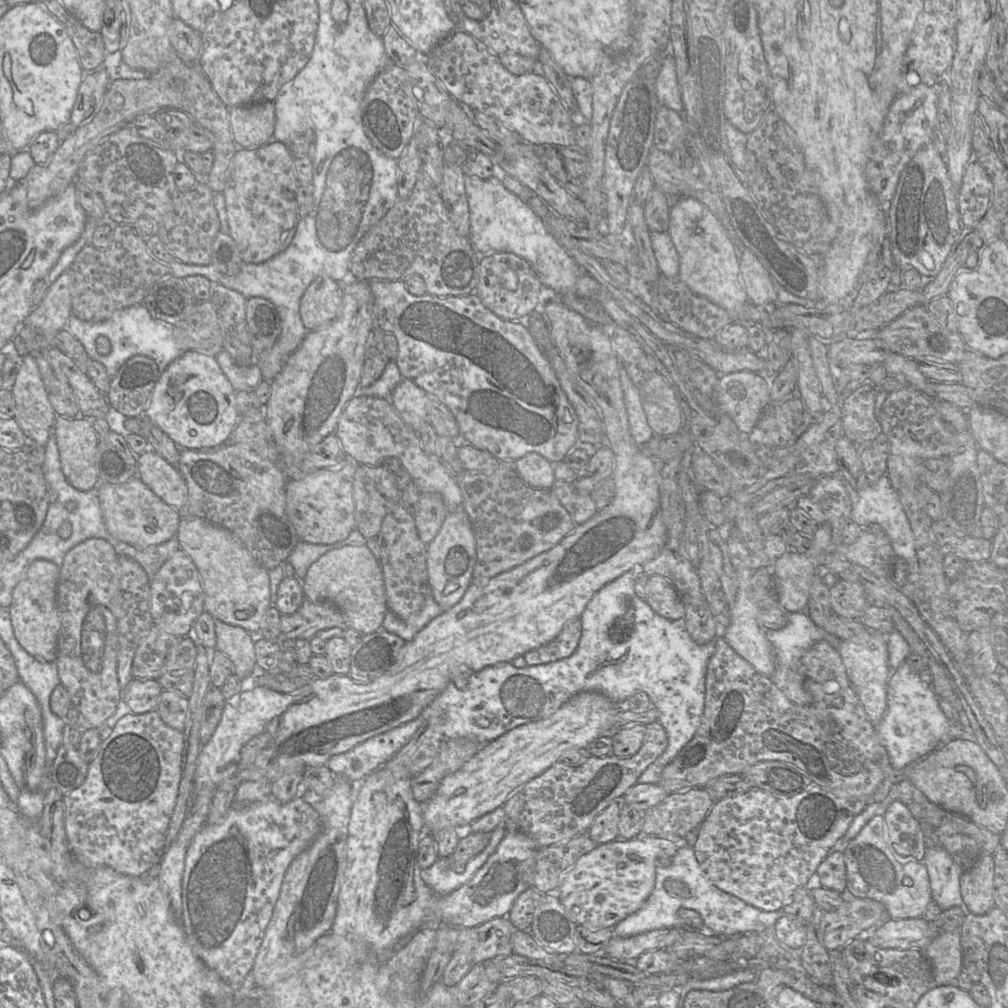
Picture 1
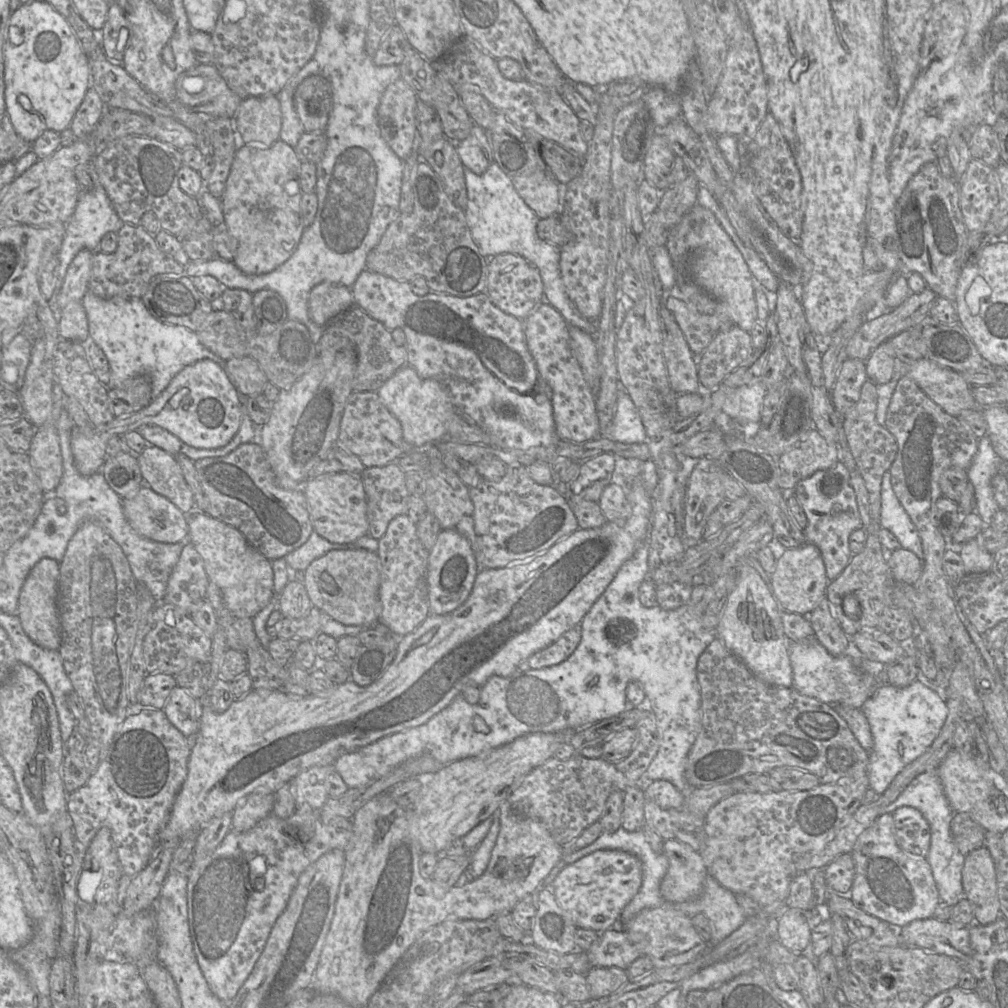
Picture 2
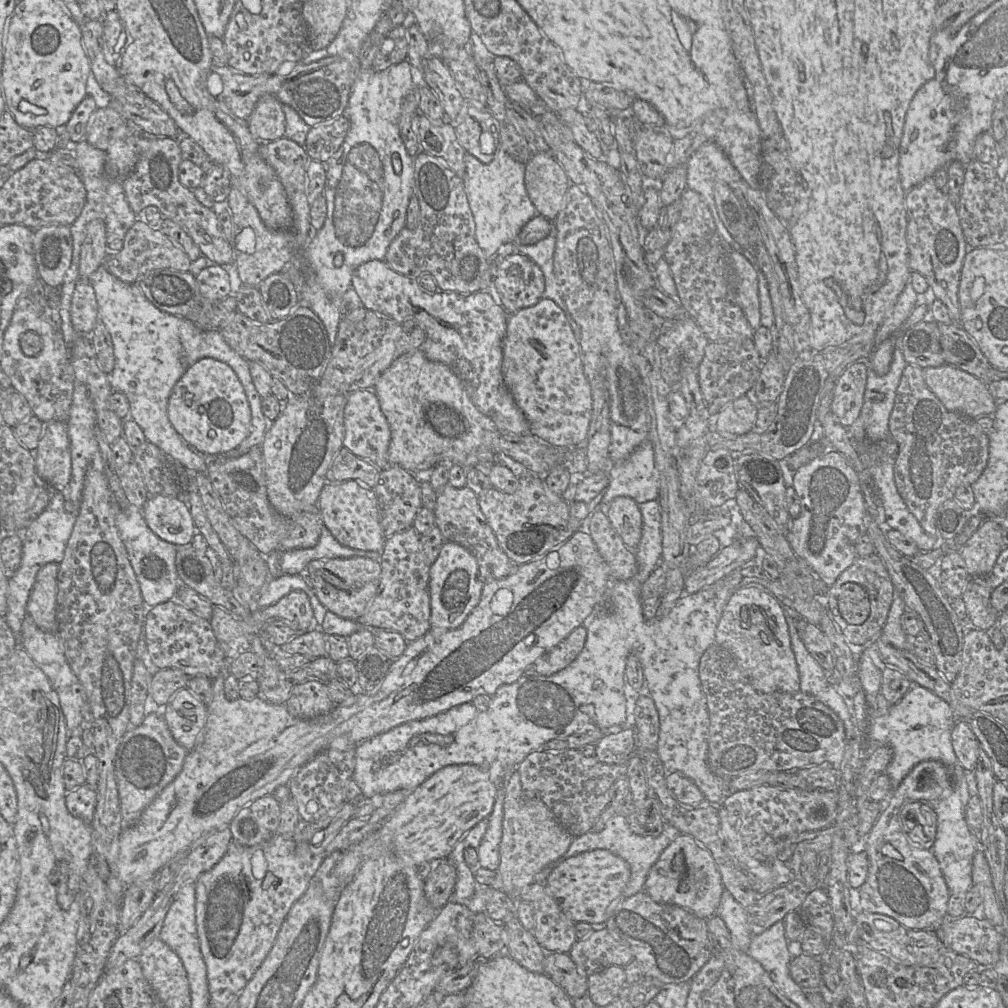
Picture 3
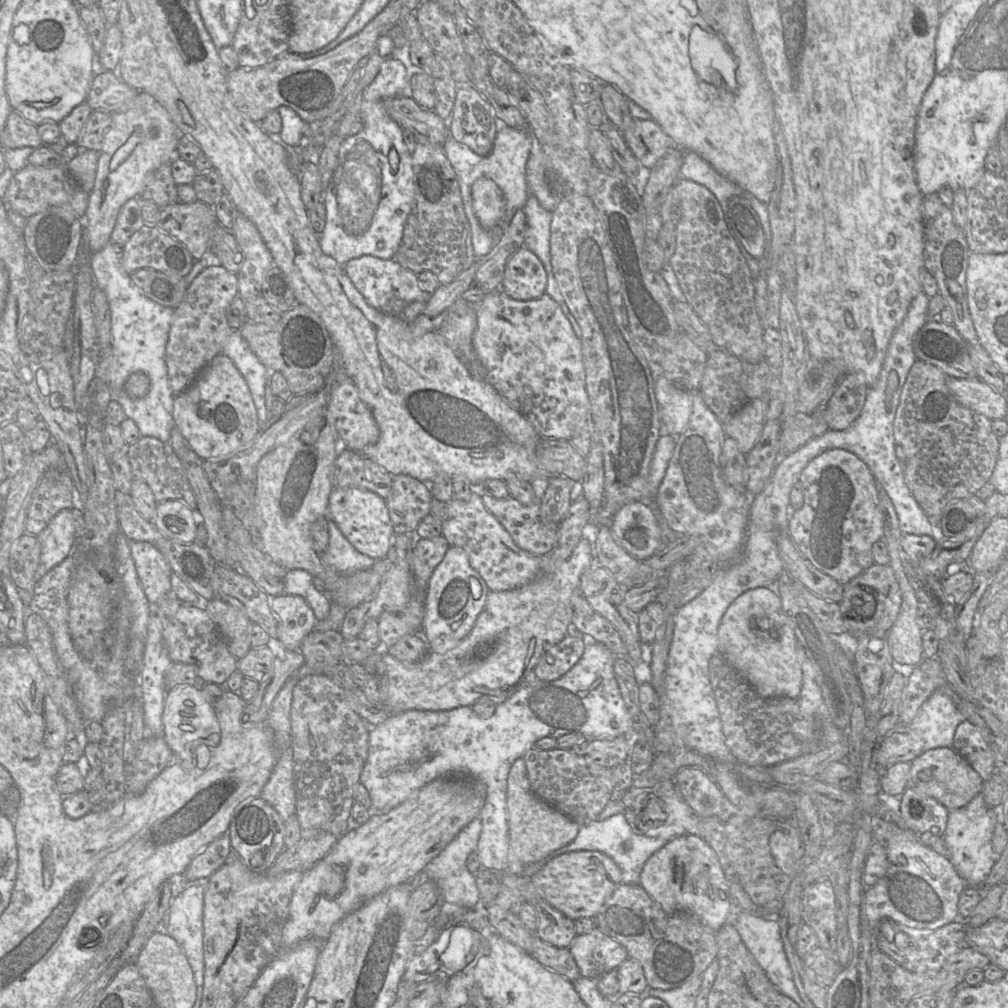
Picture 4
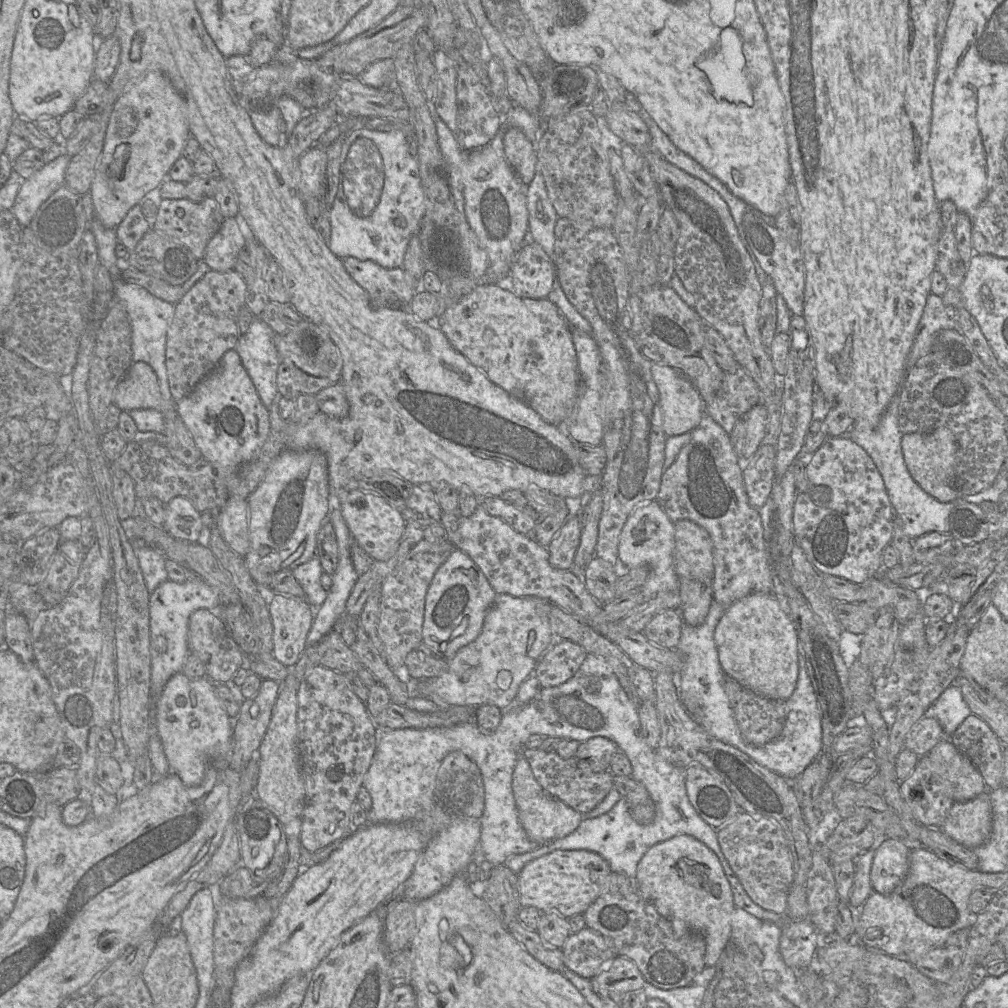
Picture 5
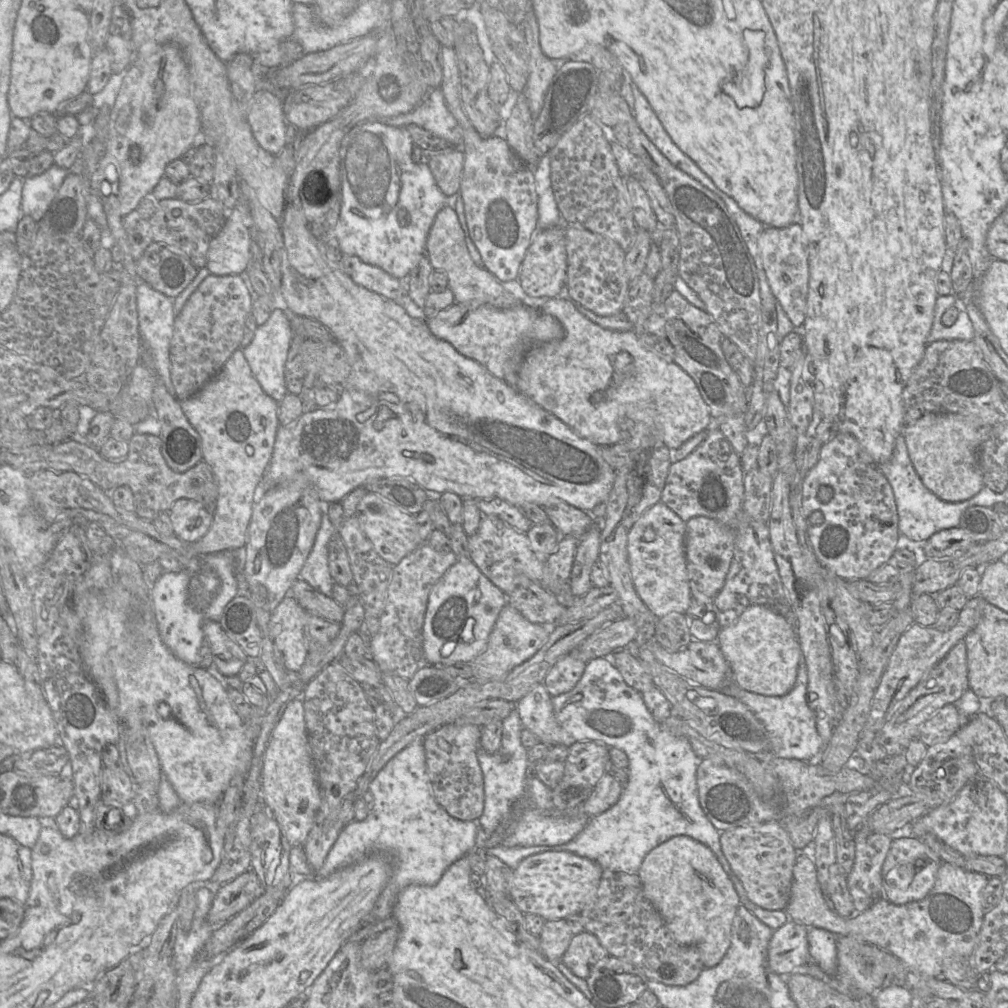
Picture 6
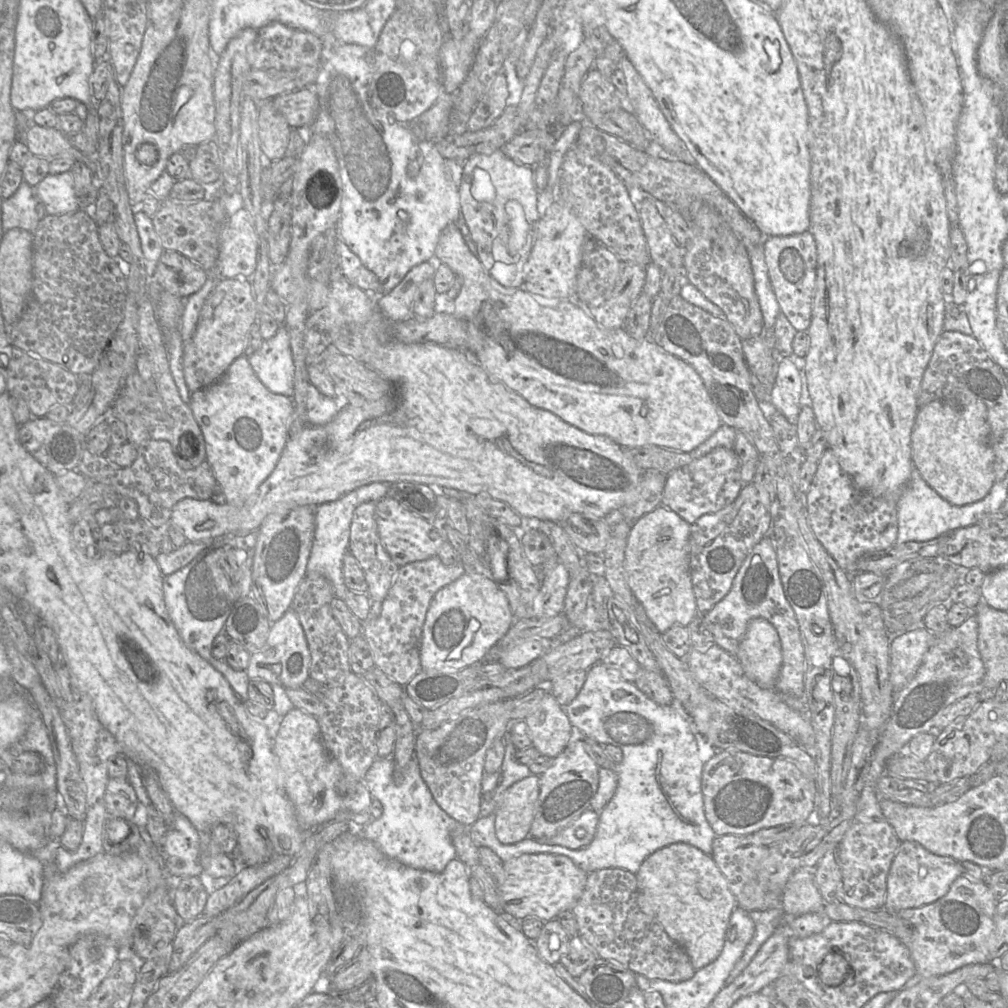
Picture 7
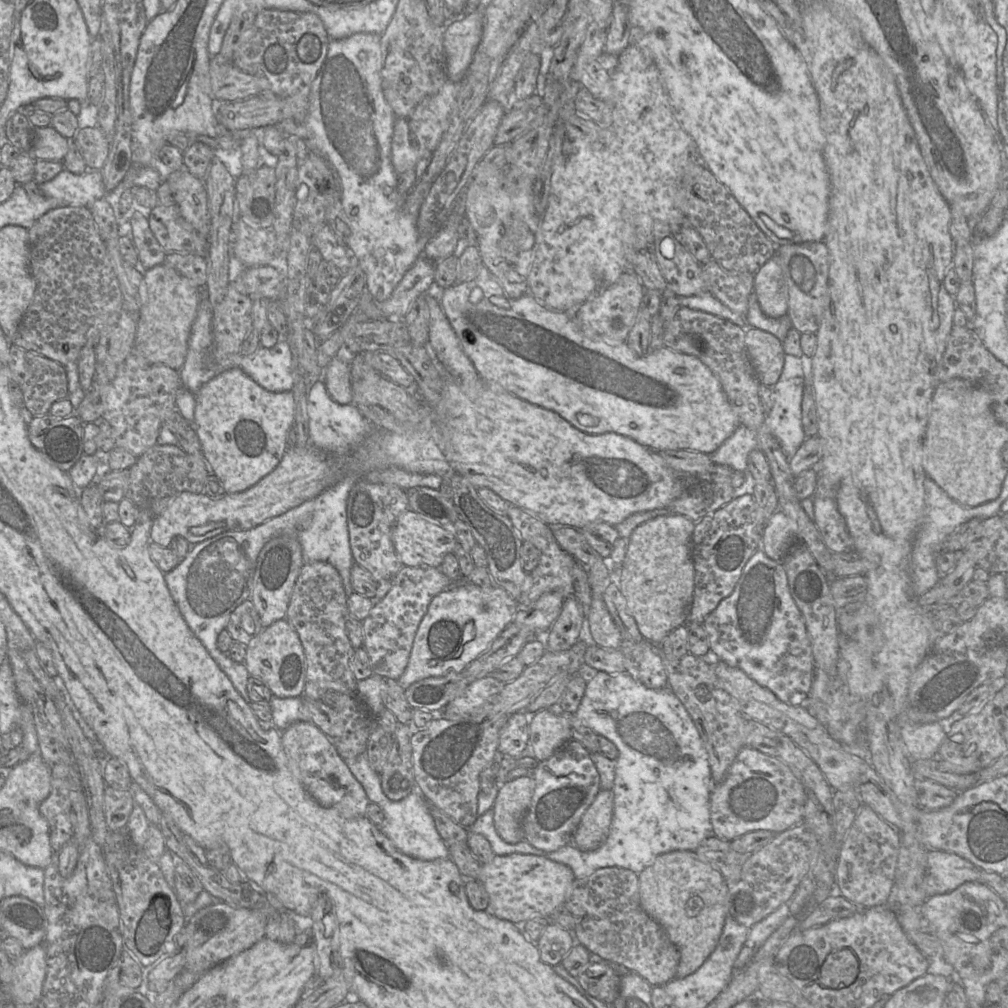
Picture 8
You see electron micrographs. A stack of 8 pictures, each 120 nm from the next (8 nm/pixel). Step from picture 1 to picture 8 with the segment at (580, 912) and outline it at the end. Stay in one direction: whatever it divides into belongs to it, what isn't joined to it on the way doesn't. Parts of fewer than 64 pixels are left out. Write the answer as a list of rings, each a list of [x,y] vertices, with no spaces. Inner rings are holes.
[[[676,850],[656,857],[651,865],[638,874],[642,909],[666,932],[680,952],[676,978],[696,972],[715,950],[725,919],[729,914],[729,891],[722,874],[711,865],[700,861],[694,851]],[[520,853],[495,855],[491,862],[481,866],[479,876],[488,896],[488,912],[512,923],[527,921],[533,916],[549,919],[558,906],[565,904],[575,879],[573,871],[562,863]]]

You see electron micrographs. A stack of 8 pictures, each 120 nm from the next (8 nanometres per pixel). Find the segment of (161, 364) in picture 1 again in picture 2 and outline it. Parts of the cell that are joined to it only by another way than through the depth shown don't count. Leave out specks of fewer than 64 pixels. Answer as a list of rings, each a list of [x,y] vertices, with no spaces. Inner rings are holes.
[[[88,290],[81,302],[87,314],[89,337],[104,351],[109,362],[109,389],[127,388],[135,376],[148,374],[152,383],[151,397],[154,399],[166,389],[177,373],[199,360],[198,355],[192,355],[192,347],[200,345],[198,339],[190,334],[193,331],[181,325],[156,319],[149,313],[141,297],[104,299]]]

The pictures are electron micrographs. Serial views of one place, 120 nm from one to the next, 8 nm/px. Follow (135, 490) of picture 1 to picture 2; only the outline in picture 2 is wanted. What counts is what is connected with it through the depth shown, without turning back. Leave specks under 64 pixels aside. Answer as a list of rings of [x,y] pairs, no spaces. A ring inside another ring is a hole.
[[[145,484],[134,497],[123,499],[123,510],[131,527],[146,539],[160,543],[178,543],[188,537],[187,515]]]

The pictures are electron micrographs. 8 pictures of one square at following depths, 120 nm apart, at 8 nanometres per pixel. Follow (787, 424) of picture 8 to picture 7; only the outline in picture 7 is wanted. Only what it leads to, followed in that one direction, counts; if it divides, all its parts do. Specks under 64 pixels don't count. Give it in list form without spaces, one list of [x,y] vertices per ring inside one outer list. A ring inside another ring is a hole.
[[[780,358],[778,372],[769,395],[769,405],[783,414],[796,429],[802,404],[801,389],[801,373],[795,363],[790,358]]]

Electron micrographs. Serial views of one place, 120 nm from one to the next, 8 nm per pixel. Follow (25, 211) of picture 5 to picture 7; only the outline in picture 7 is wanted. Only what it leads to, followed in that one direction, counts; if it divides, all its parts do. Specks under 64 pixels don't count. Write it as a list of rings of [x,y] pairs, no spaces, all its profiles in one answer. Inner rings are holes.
[[[70,171],[55,175],[47,174],[34,191],[48,215],[64,215],[81,209]]]

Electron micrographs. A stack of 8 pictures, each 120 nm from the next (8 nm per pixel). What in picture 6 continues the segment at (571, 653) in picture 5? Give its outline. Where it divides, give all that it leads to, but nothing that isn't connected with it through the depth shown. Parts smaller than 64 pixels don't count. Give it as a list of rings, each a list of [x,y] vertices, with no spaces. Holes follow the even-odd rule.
[[[570,653],[560,658],[546,674],[543,685],[551,697],[569,692],[578,683],[586,663]]]

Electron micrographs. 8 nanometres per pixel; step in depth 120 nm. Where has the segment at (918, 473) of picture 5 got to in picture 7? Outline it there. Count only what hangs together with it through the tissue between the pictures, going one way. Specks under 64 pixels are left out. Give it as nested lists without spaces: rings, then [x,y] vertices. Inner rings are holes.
[[[942,400],[931,401],[917,412],[911,433],[912,462],[926,483],[951,504],[977,502],[995,483],[987,413],[981,401],[959,407]]]

